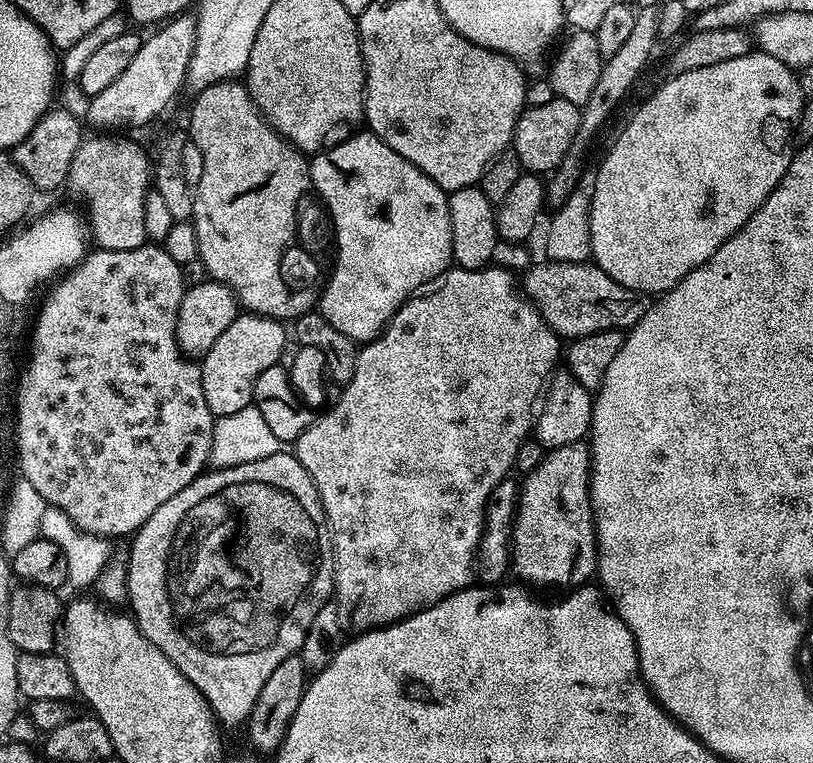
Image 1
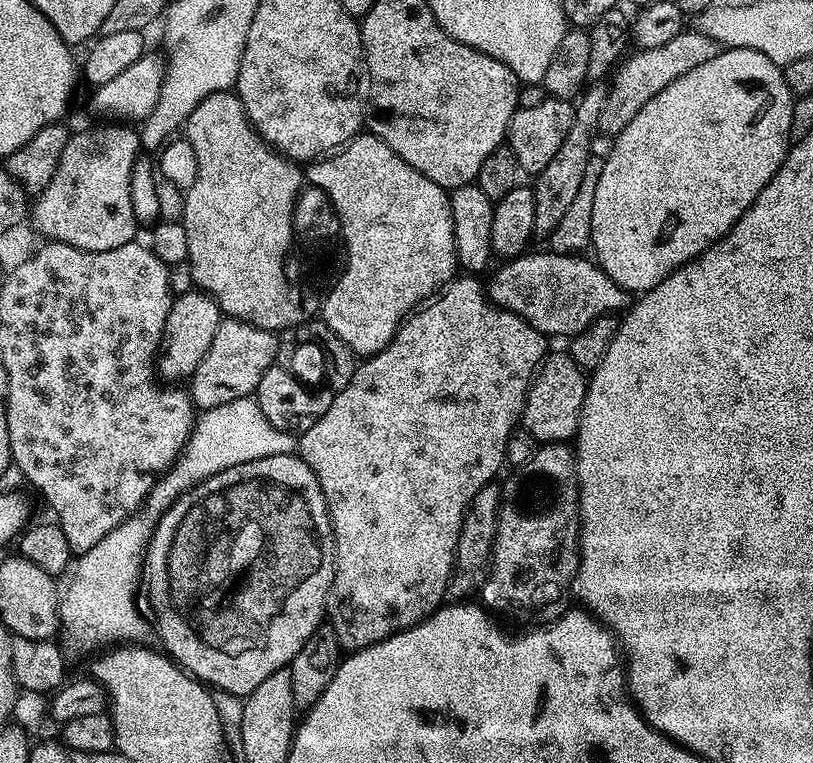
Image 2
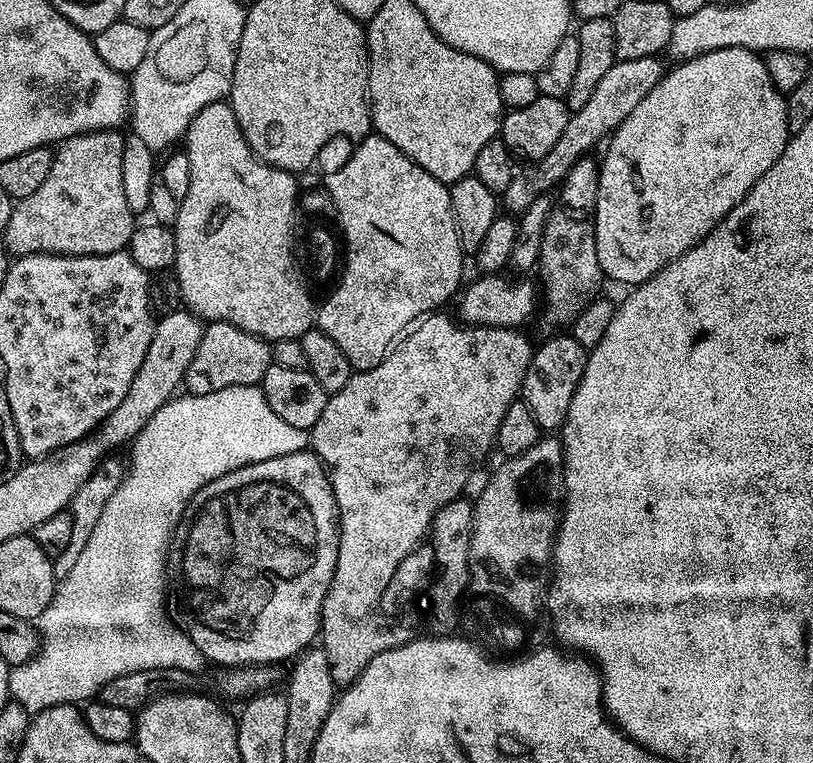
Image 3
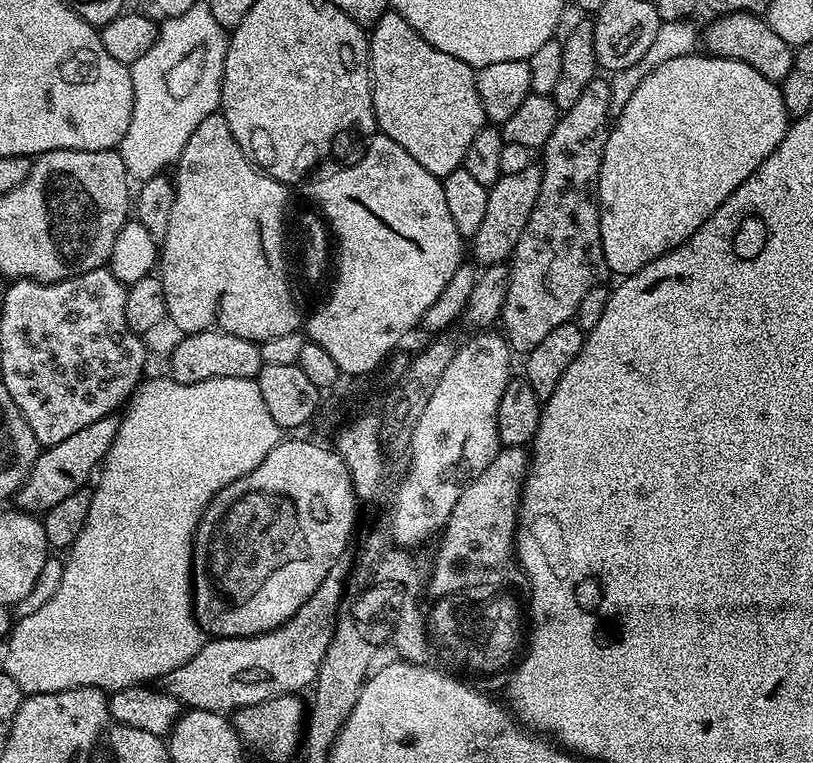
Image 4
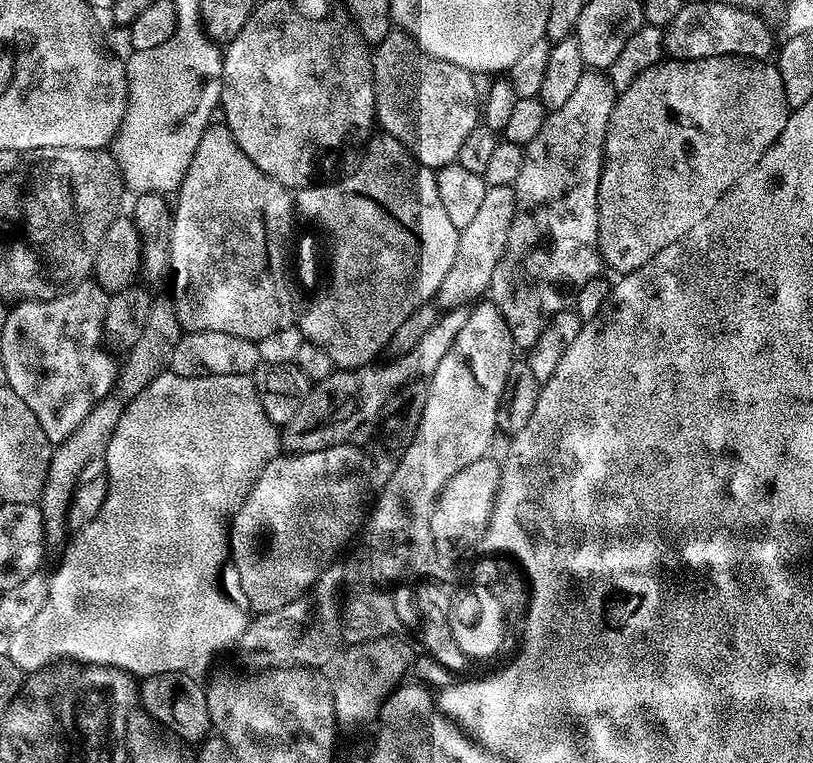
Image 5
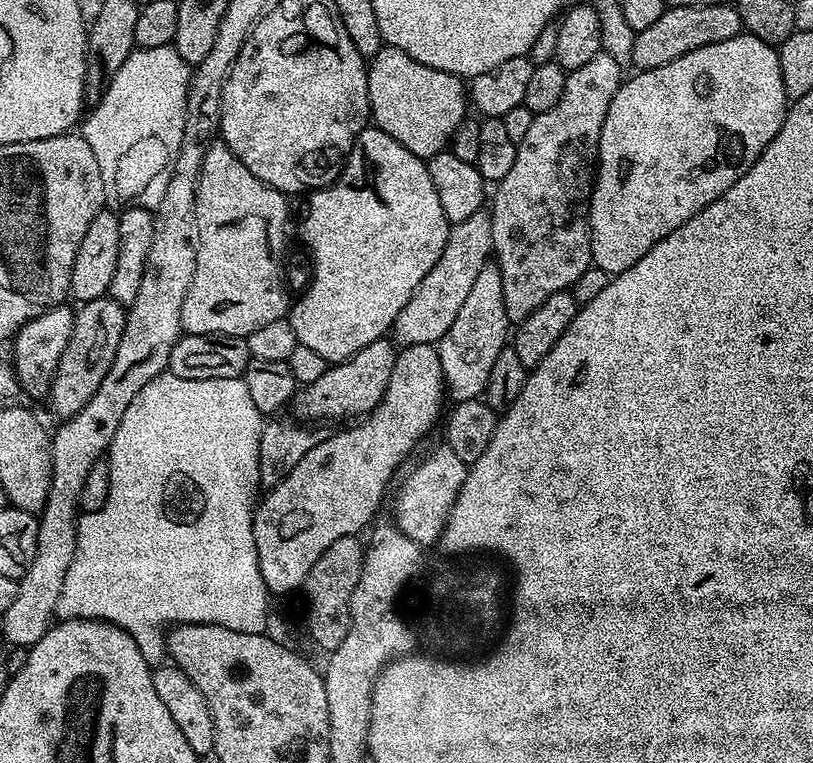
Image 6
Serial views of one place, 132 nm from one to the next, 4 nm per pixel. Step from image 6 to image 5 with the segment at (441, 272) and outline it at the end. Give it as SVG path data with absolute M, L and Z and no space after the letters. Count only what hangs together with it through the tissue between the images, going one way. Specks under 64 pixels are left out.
M513 185L487 186L479 211L471 223L460 230L454 262L446 273L446 278L442 278L442 286L438 286L436 291L434 304L440 310L467 309L487 293L490 278L494 278L494 266L498 266L498 258L502 258L502 250L506 250L506 238L510 234L515 205L516 189Z

